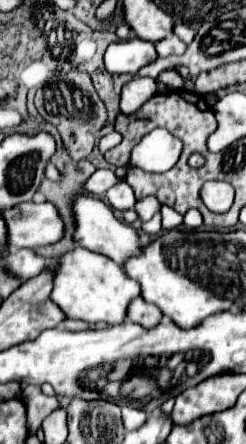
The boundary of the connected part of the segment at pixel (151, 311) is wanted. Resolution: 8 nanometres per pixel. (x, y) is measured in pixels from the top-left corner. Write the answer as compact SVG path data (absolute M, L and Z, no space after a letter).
M137 297L137 301L133 301L133 305L129 305L129 317L127 321L131 323L139 323L145 329L153 329L155 325L159 325L163 319L163 313L157 305L143 301L141 297Z

